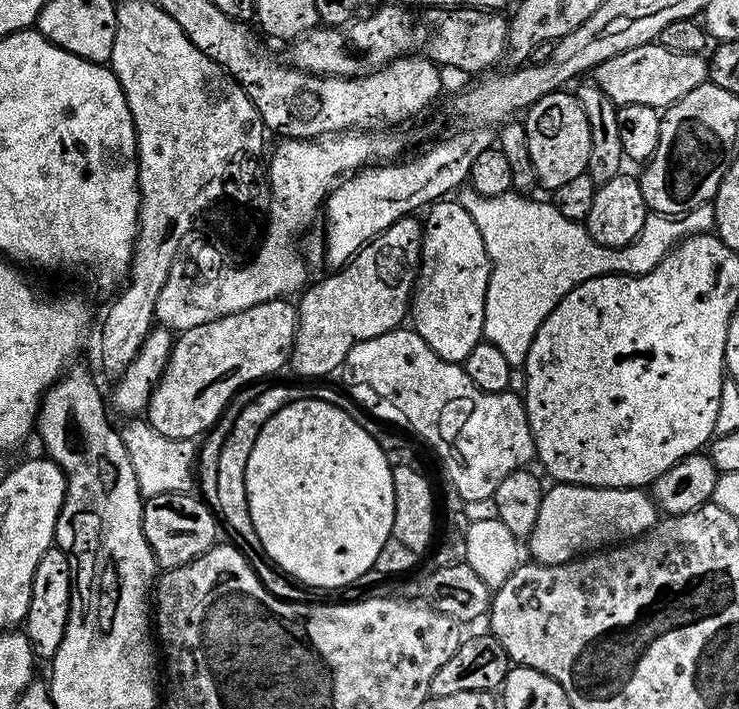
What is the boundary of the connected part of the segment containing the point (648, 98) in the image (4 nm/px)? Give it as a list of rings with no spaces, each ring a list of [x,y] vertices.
[[[644,42],[641,46],[610,58],[594,68],[595,87],[600,89],[616,106],[646,105],[657,110],[667,110],[680,99],[690,94],[710,76],[708,64],[702,57],[694,54],[676,54],[672,63],[665,45],[656,42]]]

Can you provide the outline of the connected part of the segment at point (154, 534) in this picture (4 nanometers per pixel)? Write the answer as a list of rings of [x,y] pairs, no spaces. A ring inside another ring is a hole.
[[[192,494],[153,495],[144,506],[144,533],[156,555],[156,563],[161,569],[186,568],[198,558],[217,547],[222,540],[222,525],[216,513],[203,499],[195,500]]]

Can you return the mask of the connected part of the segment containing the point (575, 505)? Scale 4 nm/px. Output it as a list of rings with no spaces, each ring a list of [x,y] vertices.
[[[560,484],[540,501],[540,513],[530,537],[537,565],[567,564],[579,548],[608,550],[639,540],[659,524],[658,510],[648,492],[635,488],[585,488]]]

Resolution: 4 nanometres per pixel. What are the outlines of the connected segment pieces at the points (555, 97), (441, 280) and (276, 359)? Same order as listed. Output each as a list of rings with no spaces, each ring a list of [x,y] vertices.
[[[557,90],[537,100],[535,104],[528,108],[526,112],[528,120],[524,124],[531,171],[534,173],[534,176],[540,179],[542,187],[553,188],[553,190],[565,188],[567,184],[574,182],[574,178],[587,173],[594,141],[591,124],[583,106],[575,95],[567,96],[566,92]]]
[[[455,200],[439,201],[427,211],[428,218],[422,228],[420,252],[430,259],[432,268],[428,280],[417,287],[412,298],[411,313],[416,320],[414,330],[443,361],[463,365],[467,363],[474,350],[482,344],[485,334],[485,300],[492,273],[492,262],[486,250],[485,239],[477,227],[474,218],[465,209],[463,203]]]
[[[283,299],[274,300],[271,304],[259,304],[249,312],[216,318],[206,326],[183,333],[173,343],[172,357],[168,360],[164,376],[152,390],[146,413],[151,431],[177,442],[196,440],[207,428],[212,428],[219,422],[220,415],[228,408],[228,403],[243,388],[248,388],[267,376],[278,375],[287,364],[289,367],[296,347],[298,316],[284,304],[287,303]]]

